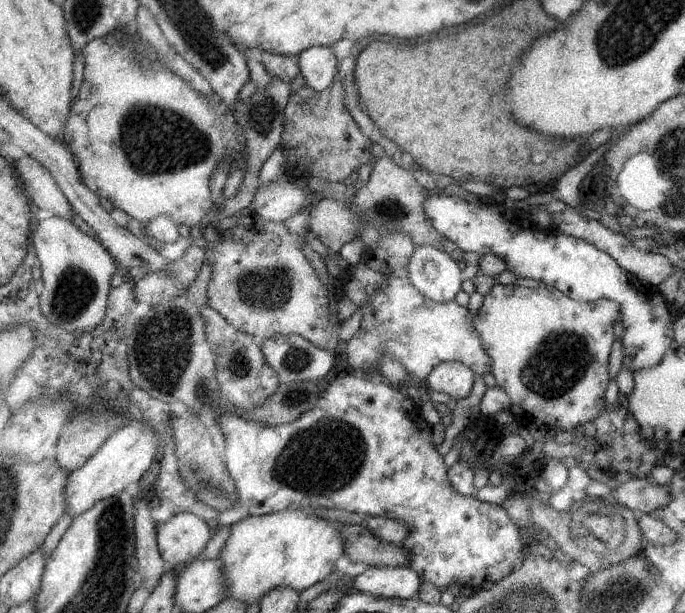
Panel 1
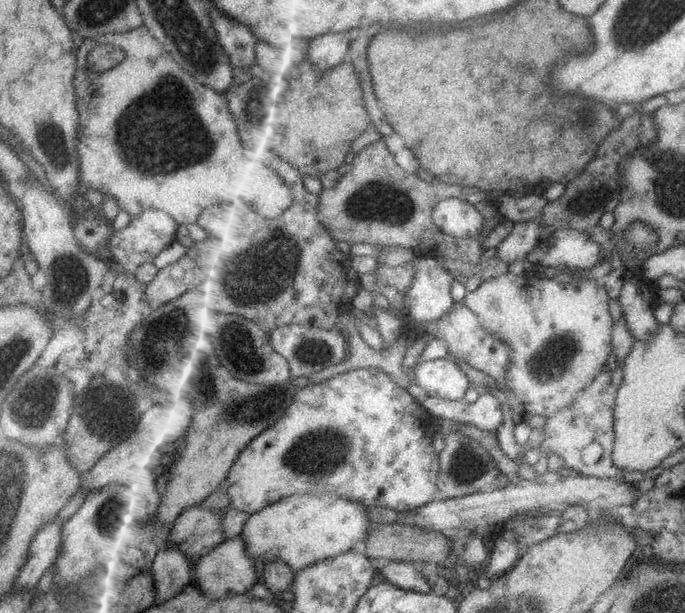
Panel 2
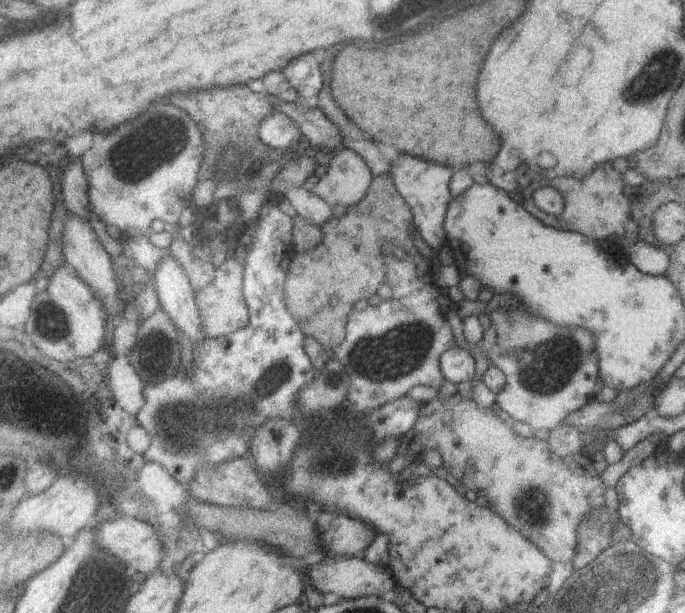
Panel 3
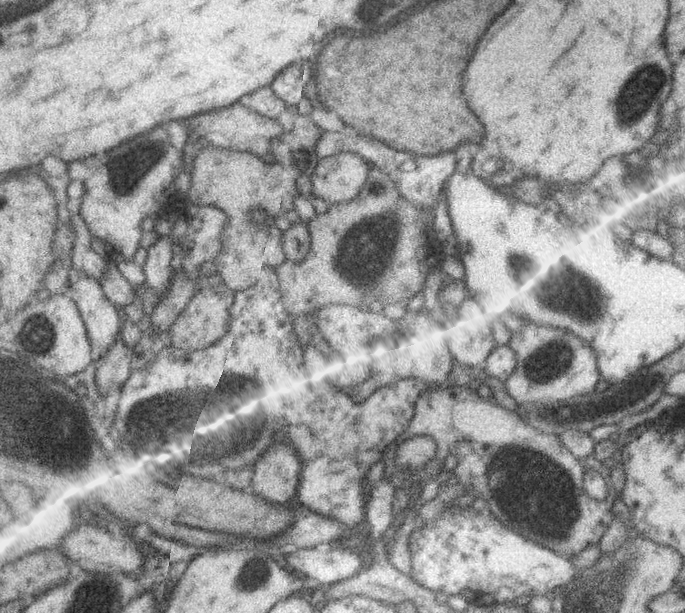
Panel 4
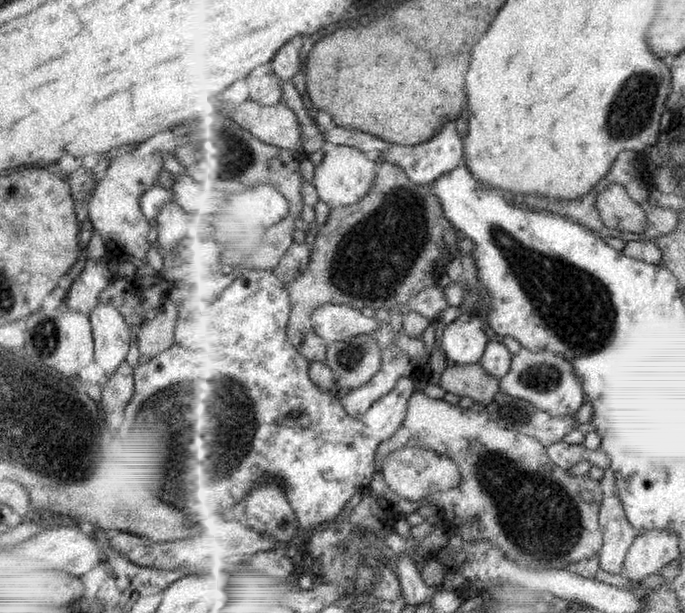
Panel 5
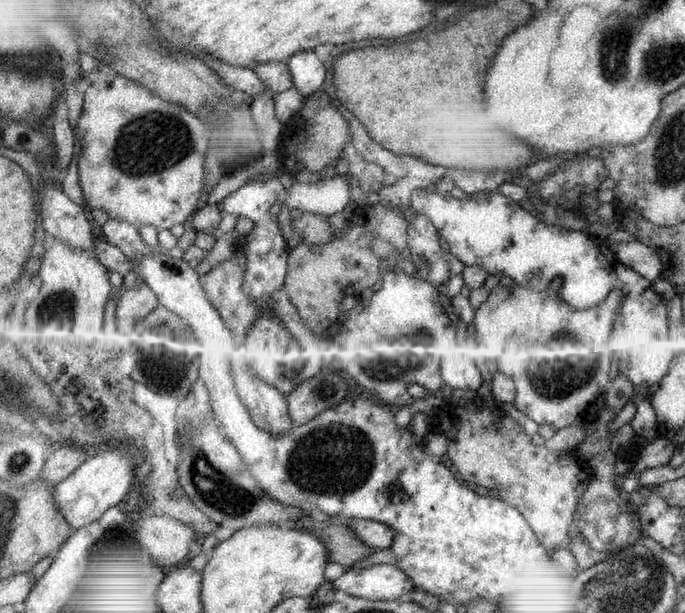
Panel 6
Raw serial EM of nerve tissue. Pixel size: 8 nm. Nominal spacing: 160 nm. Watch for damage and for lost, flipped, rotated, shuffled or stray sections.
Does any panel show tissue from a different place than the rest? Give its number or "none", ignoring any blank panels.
none

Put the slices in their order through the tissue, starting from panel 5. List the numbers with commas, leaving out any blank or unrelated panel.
5, 4, 3, 6, 1, 2

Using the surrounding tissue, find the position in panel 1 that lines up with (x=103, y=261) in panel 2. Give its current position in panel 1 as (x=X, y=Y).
(x=105, y=254)

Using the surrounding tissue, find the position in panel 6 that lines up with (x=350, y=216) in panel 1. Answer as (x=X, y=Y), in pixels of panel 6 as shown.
(x=344, y=216)

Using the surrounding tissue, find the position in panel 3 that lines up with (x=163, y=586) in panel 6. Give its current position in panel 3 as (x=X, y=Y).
(x=157, y=586)

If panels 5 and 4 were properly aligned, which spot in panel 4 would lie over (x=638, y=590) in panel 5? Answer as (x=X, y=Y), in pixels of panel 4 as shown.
(x=645, y=585)

